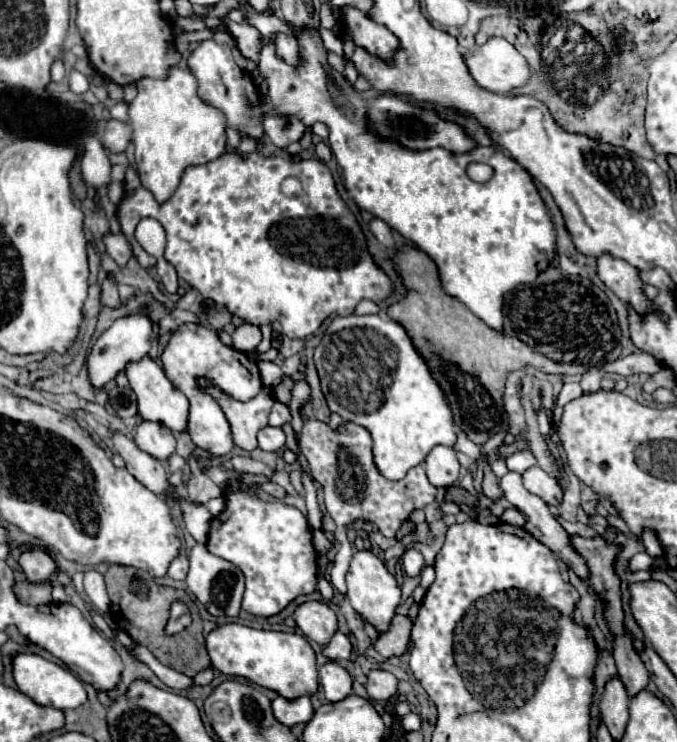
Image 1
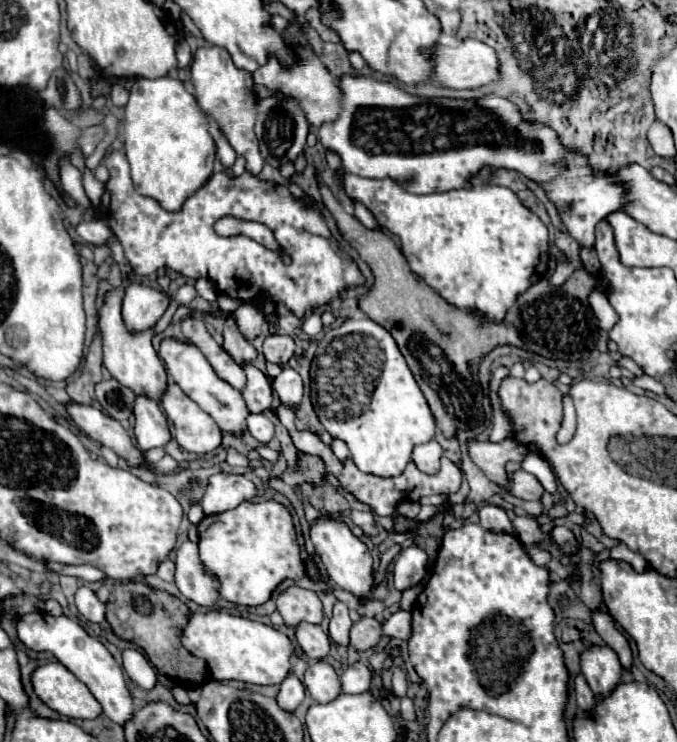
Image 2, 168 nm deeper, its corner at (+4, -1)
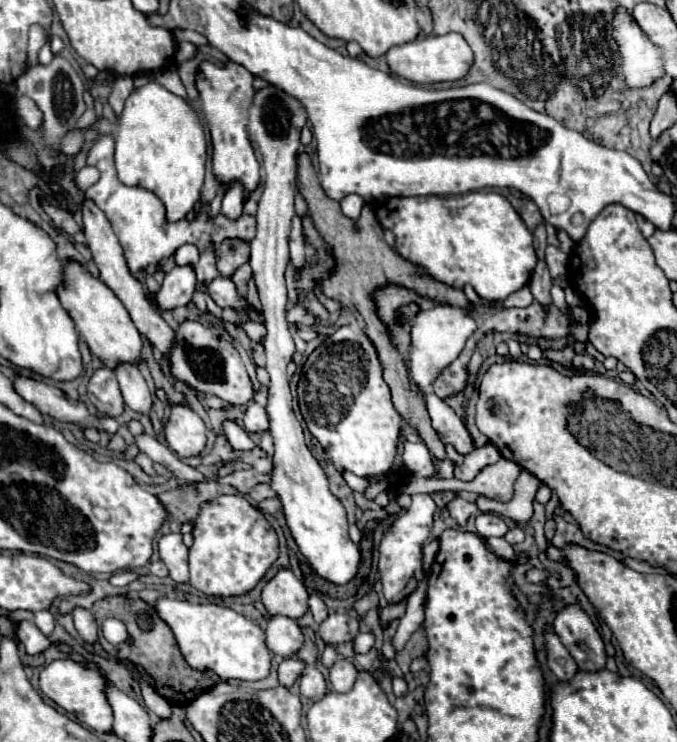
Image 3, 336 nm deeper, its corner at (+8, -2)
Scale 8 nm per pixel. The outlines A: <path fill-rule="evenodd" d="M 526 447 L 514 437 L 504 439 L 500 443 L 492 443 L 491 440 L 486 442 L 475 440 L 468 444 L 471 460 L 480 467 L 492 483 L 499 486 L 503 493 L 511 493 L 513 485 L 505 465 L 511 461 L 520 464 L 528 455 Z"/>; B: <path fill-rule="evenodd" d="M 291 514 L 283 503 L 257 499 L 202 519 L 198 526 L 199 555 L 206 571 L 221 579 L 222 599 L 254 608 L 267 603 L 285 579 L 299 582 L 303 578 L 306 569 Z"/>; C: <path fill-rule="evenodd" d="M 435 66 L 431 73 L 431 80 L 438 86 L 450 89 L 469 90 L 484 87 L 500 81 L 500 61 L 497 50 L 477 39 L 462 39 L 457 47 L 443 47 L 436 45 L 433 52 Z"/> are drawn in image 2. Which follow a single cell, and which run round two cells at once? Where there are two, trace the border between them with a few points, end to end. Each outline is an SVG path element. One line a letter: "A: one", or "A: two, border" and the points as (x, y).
A: one
B: one
C: one

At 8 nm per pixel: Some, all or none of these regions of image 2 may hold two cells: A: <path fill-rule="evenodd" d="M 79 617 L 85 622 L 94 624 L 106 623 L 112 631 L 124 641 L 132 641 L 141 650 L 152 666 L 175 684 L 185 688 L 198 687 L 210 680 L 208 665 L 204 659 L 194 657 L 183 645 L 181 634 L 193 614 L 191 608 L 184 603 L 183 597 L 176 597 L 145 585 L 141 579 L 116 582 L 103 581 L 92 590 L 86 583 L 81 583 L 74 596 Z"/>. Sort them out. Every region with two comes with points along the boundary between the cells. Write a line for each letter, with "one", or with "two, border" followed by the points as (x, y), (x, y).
A: two, border (96, 590), (96, 596), (105, 607), (105, 622)

